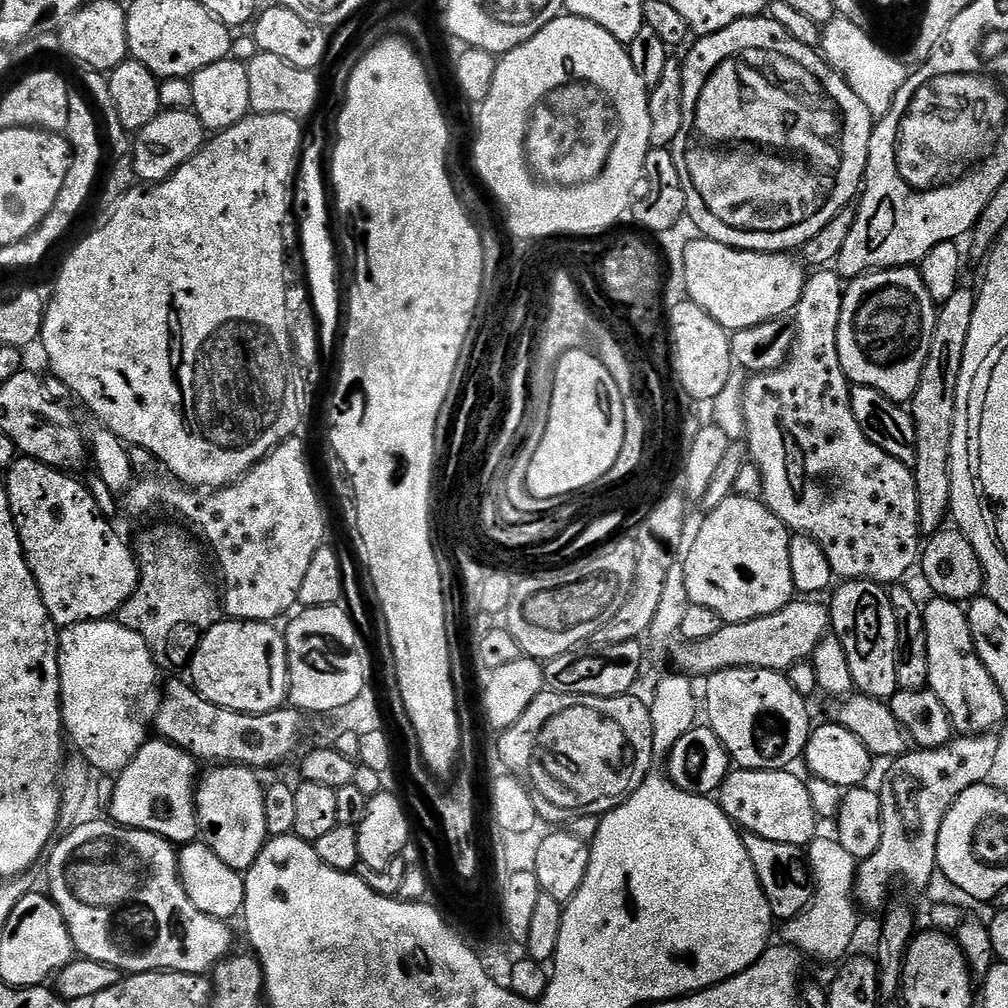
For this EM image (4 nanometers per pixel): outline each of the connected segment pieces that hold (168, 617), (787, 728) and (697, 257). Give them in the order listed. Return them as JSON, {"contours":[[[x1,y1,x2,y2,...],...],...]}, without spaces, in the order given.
{"contours":[[[170,524,144,533,136,545,140,567,139,585,117,612,116,619,127,629,142,634,157,668,162,672,184,669,200,640,220,618,220,602,201,571,200,550,195,542]],[[731,668,707,677,706,684,708,684,707,723,714,730,714,734,718,734,733,765,759,772,778,772,791,769,792,763,803,757,814,721,808,717,809,701,802,694,798,694,794,686,790,686,784,672,765,668]],[[707,238,695,239,684,248,685,293,714,322,734,333,795,313,806,279,805,265,795,255,747,252]]]}

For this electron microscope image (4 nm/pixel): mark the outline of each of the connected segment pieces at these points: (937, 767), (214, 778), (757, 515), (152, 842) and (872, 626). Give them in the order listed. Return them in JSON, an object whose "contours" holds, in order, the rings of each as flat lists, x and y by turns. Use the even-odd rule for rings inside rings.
{"contours":[[[960,734,942,748,909,750,891,761,892,769,878,785,882,806,882,842,870,859,859,861,856,870,854,895,861,909,883,909,889,903,892,883,924,888,931,882,932,875,937,875,936,851,942,822,962,793,970,790,970,786,985,783,995,770,1000,744,994,737,992,734]],[[212,766,207,769,209,772,199,777,198,783,196,785,196,823,198,825,199,831,202,833,203,843,210,846,210,850,214,850,214,854,218,854,218,858,222,858,222,862,226,862,226,866,230,866,235,872,245,873,248,867,255,862,258,858,258,854,262,849,266,841,269,839,268,831,266,830,266,810,264,809,264,789,265,785,260,784,260,780,255,771,250,768,238,768,235,766]],[[733,494,707,515,696,537,693,540,691,537,682,560,689,601,698,606,710,606,710,610,730,624,769,616,792,603,792,536,763,499]],[[108,818,86,820,77,823,69,836,61,835,47,857,47,891,62,910,62,918,66,918,73,949,83,959,114,966,121,974,185,972,204,976,211,973,233,951,232,932,225,921,202,914,190,902,190,894,186,894,180,881,177,845,146,830,123,828]],[[845,580,839,586,840,589,837,587,831,593,830,628,846,650,846,662,850,662,856,688,873,700,891,701,898,690,894,674,898,622,894,618,891,595,873,580]]]}

